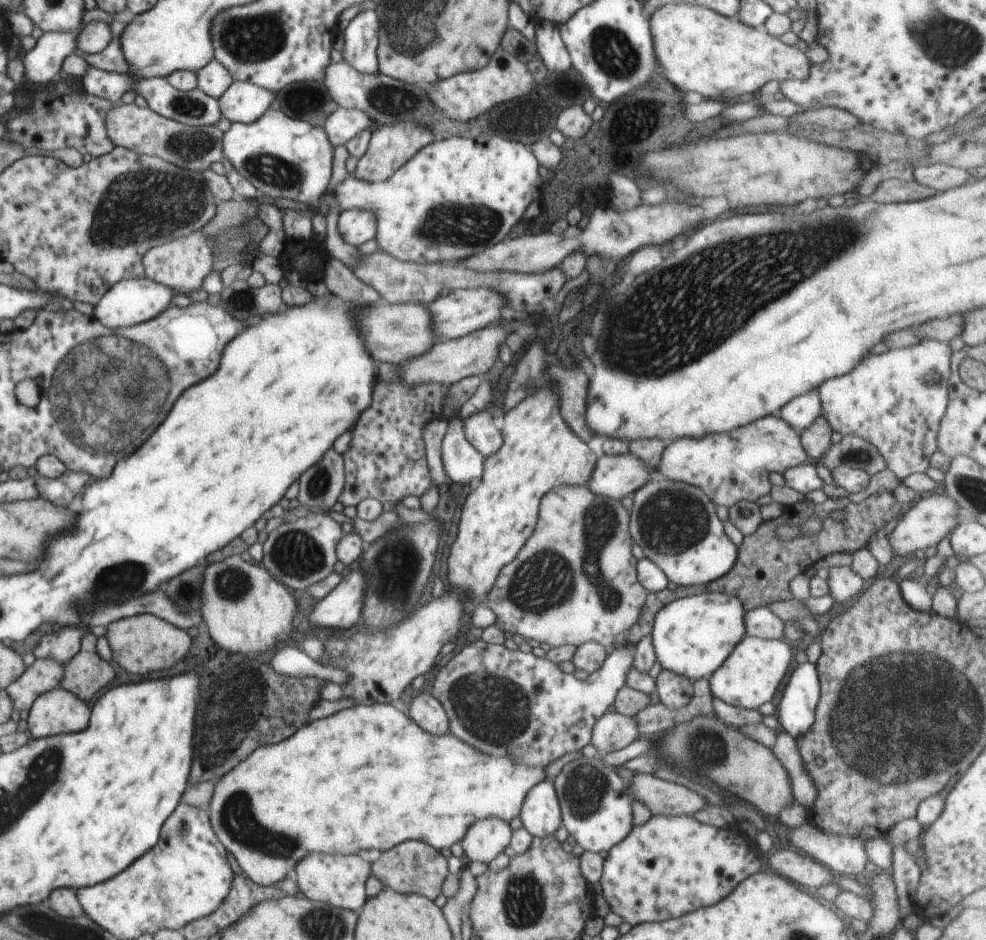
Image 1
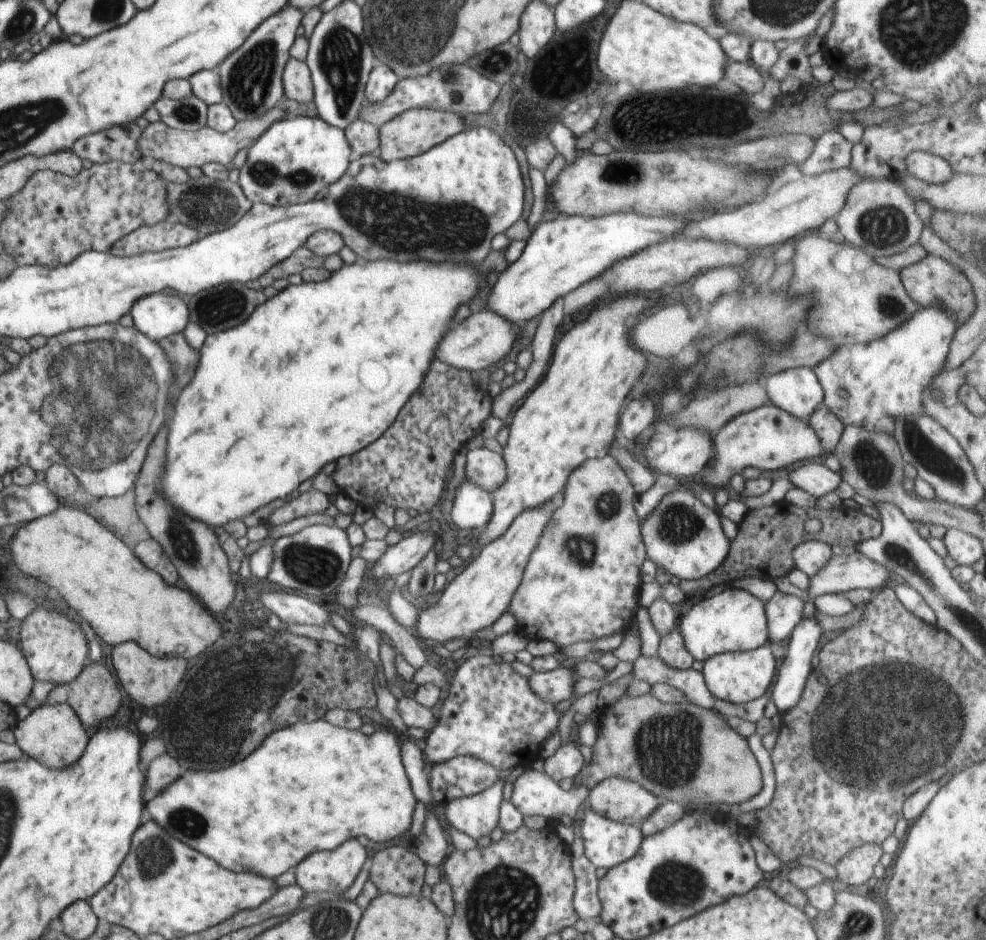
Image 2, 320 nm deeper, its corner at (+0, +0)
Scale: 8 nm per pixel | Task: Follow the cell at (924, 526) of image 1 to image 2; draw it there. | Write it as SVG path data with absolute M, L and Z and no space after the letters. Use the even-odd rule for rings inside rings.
M857 550L852 555L832 555L811 577L807 593L812 599L830 593L847 593L852 589L874 591L892 577L889 570L872 562Z

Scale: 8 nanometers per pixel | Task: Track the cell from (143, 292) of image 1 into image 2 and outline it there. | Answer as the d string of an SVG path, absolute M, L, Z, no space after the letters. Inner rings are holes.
M154 293L131 308L133 326L153 341L182 333L191 321L187 300L181 295Z

